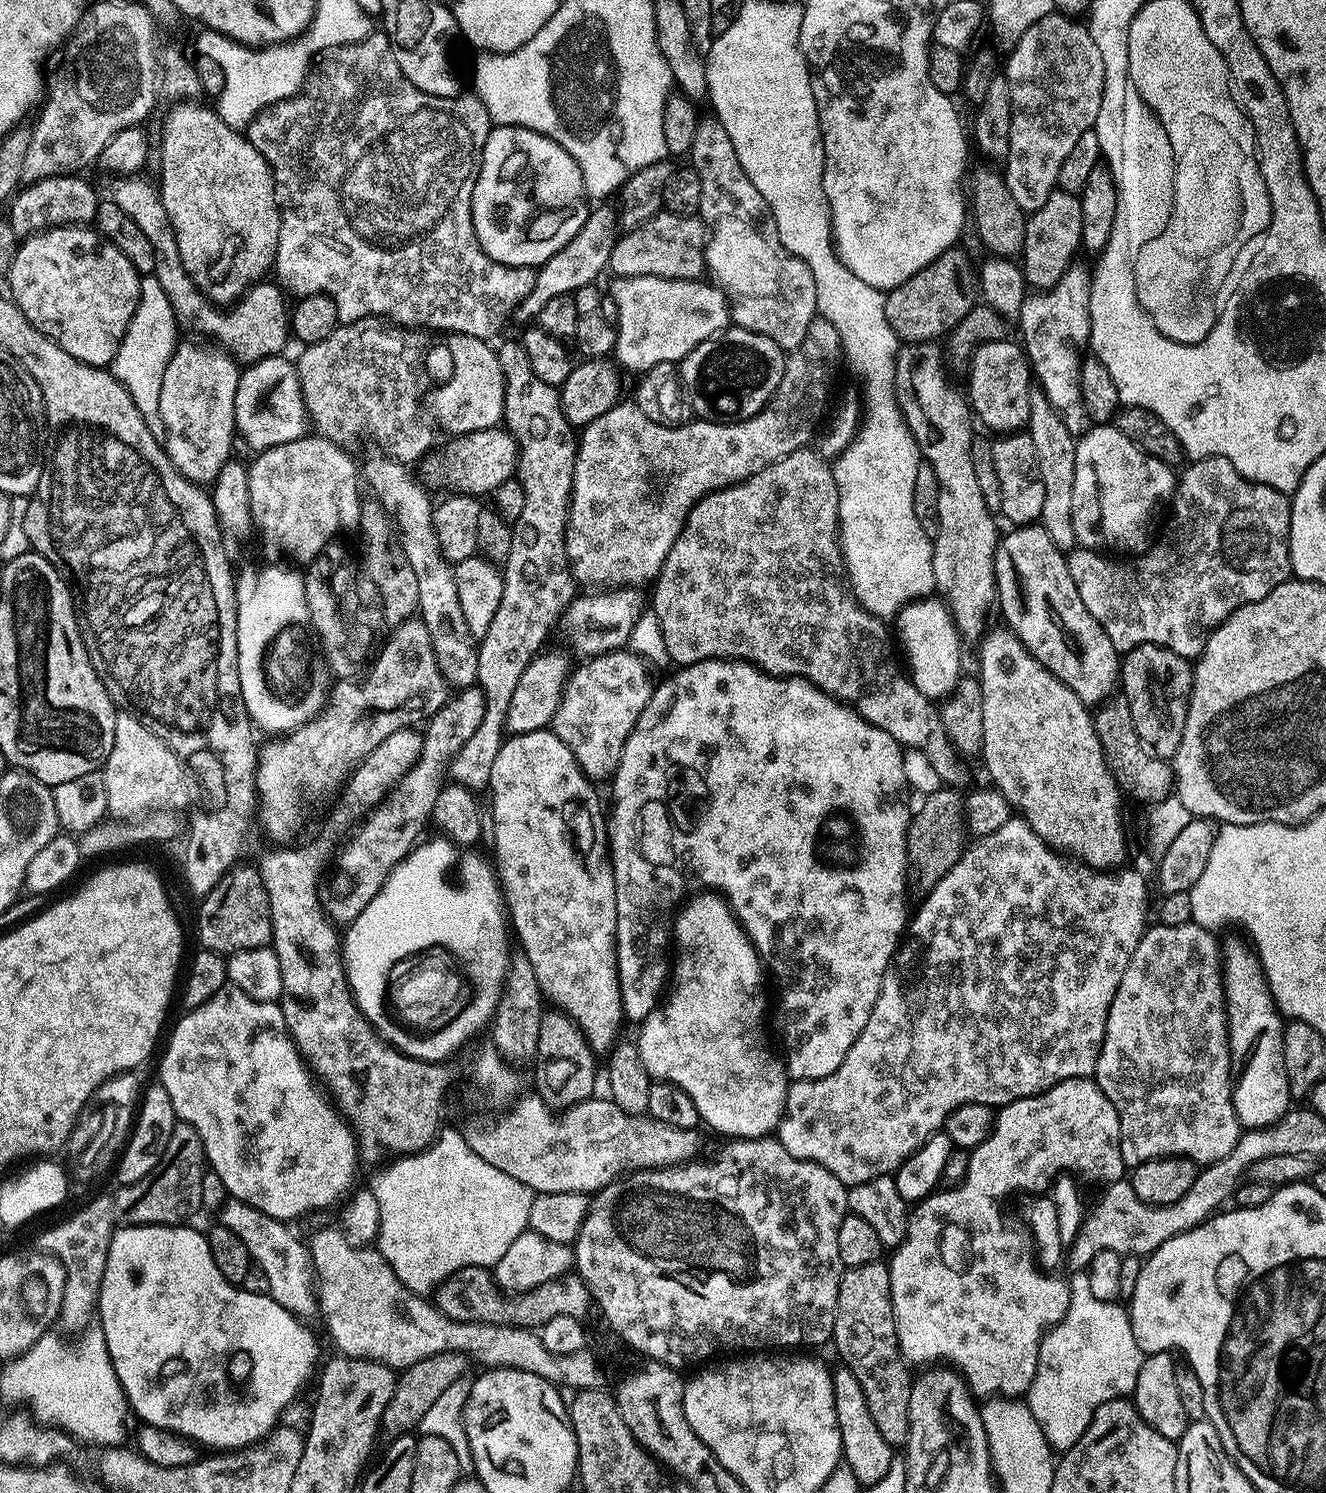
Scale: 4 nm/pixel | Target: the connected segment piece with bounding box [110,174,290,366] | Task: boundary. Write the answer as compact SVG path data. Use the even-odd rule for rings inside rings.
M133 174L114 179L116 181L112 184L110 199L142 229L146 238L150 238L150 246L154 246L154 275L158 282L162 282L162 290L166 290L166 298L170 298L170 306L177 317L184 319L185 316L198 331L208 335L205 337L223 345L241 365L256 364L259 360L281 355L288 344L288 336L290 340L290 314L289 311L288 314L286 312L284 296L280 293L279 286L257 282L227 310L217 307L193 284L188 271L182 266L178 242L166 214L166 206L162 206L160 189L153 181L151 184L142 177L143 175Z

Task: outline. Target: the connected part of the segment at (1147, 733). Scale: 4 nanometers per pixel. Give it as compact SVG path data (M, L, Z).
M1139 644L1129 652L1123 653L1118 680L1122 685L1122 694L1126 702L1130 702L1130 715L1134 718L1134 730L1138 730L1138 738L1159 760L1171 761L1182 742L1182 730L1186 726L1188 713L1188 699L1192 697L1193 671L1189 657L1174 654L1174 650L1157 644Z

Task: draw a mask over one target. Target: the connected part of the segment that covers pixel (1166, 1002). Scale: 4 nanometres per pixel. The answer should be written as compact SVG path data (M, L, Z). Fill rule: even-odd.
M1157 923L1145 931L1138 942L1130 962L1126 966L1126 974L1122 974L1122 982L1114 994L1114 1002L1108 1011L1106 1034L1102 1042L1100 1057L1096 1063L1094 1079L1096 1085L1110 1098L1114 1110L1118 1110L1120 1123L1120 1149L1124 1159L1125 1169L1137 1168L1142 1162L1153 1160L1159 1156L1189 1156L1197 1165L1207 1166L1216 1160L1226 1158L1230 1150L1240 1141L1242 1125L1236 1116L1232 1090L1234 1087L1234 1057L1229 1047L1228 1005L1224 994L1225 965L1222 963L1222 944L1215 940L1213 933L1199 924Z

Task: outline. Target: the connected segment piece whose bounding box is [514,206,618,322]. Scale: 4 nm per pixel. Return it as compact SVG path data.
M608 206L593 207L588 213L582 230L578 230L578 234L574 234L574 238L570 238L570 242L566 242L562 250L555 252L547 264L539 265L534 290L530 290L530 294L522 298L522 302L517 305L514 311L515 318L528 320L524 322L535 321L542 314L542 306L546 306L546 302L559 296L579 293L579 288L594 283L599 278L600 271L608 268L612 247L618 239L617 233L614 234L618 218L613 209L611 212L610 209L604 207Z

